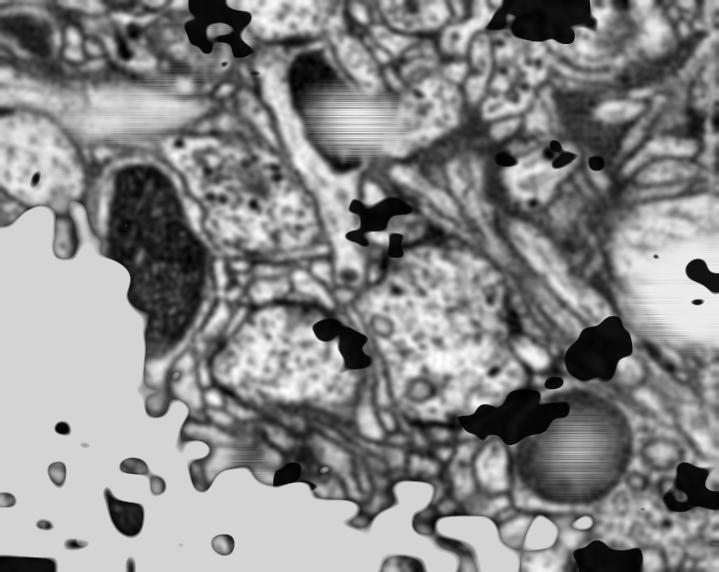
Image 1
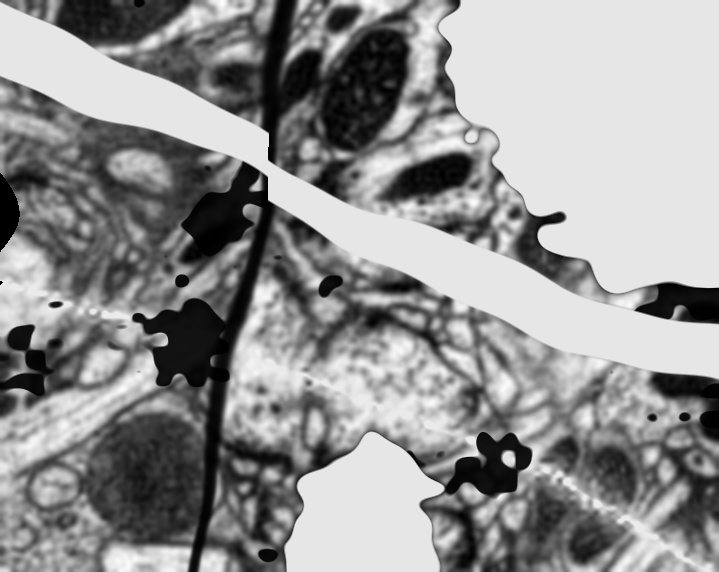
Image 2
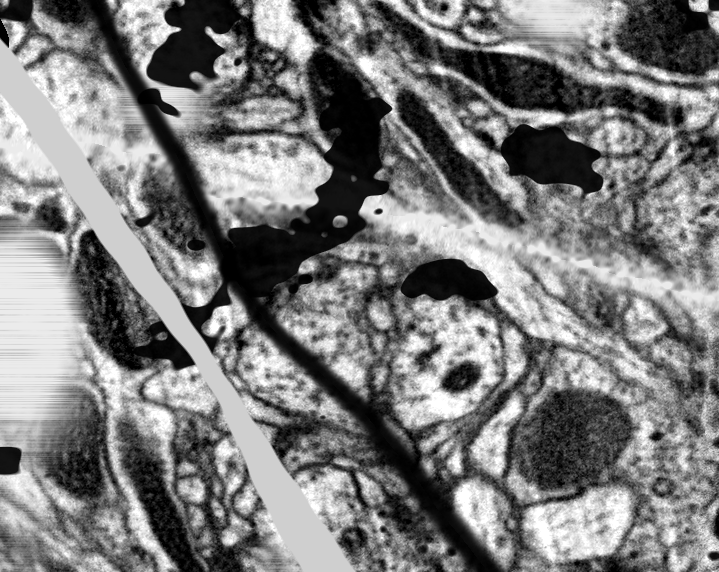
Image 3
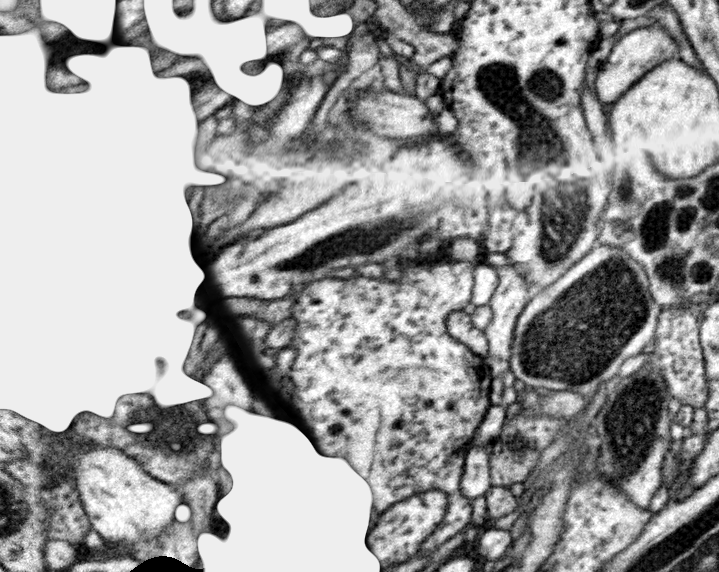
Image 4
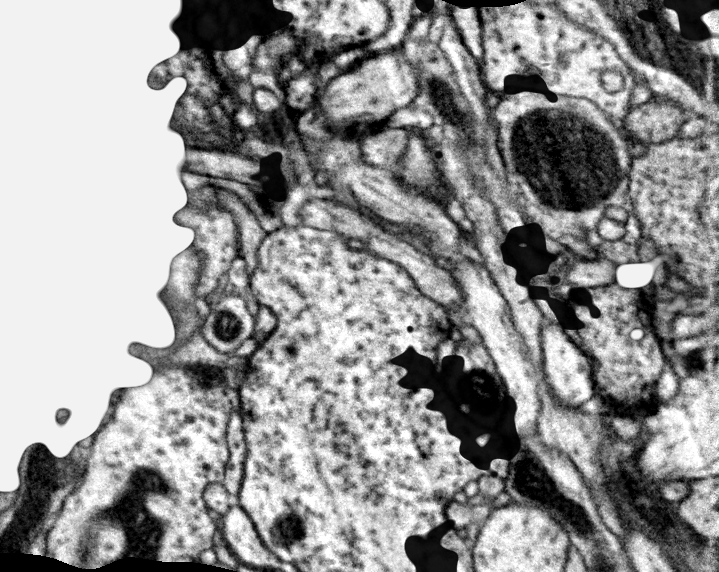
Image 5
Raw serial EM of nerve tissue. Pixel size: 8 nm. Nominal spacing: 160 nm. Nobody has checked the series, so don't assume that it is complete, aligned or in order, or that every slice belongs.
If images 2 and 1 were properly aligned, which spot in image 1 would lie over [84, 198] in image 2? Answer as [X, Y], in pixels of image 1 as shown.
[628, 176]

